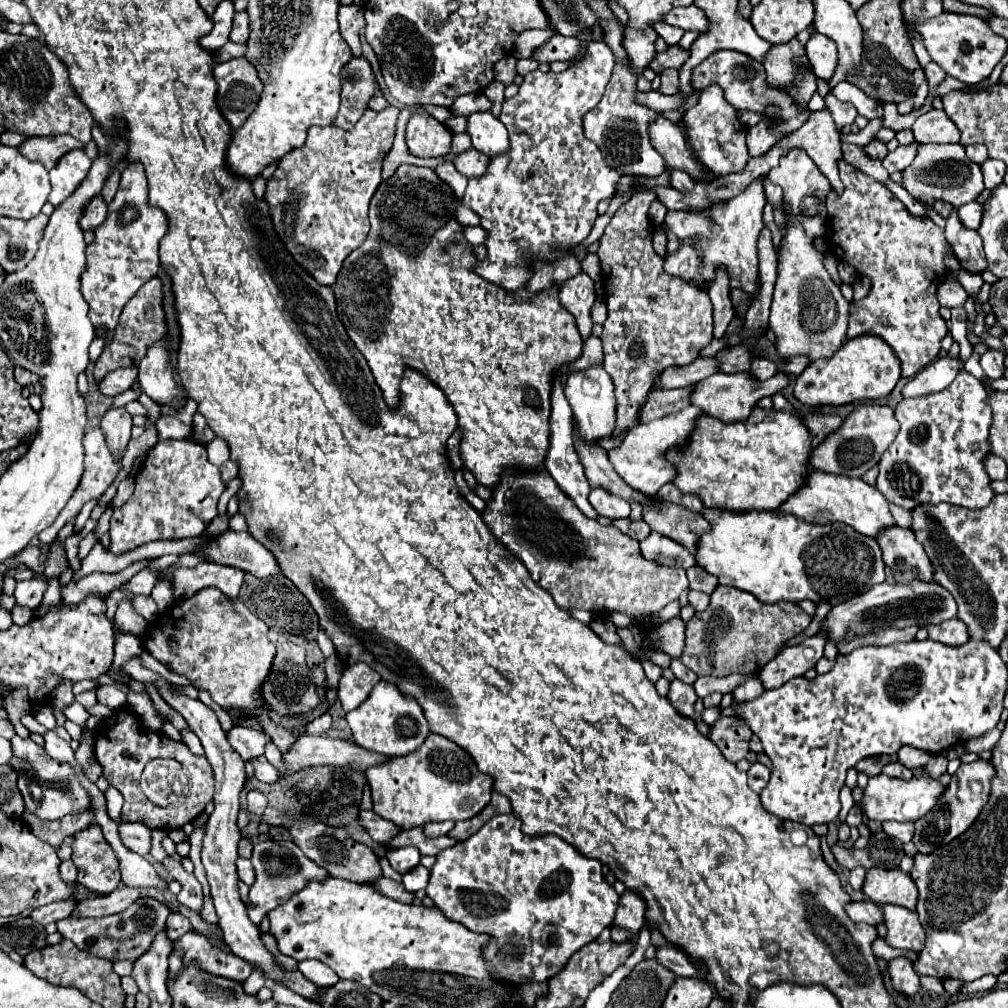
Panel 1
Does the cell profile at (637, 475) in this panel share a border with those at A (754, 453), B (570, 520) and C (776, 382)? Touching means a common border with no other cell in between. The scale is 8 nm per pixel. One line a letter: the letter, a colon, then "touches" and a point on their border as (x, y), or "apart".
A: touches (680, 447)
B: apart
C: touches (699, 407)

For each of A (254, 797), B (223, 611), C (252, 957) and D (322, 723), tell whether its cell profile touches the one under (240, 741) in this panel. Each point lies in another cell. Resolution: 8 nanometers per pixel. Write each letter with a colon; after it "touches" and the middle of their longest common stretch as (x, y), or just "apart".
A: apart
B: touches (268, 734)
C: touches (234, 748)
D: apart

